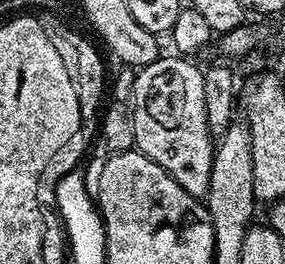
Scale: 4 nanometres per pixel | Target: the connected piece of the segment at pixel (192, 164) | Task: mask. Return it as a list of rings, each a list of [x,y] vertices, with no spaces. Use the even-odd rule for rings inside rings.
[[[161,55],[154,63],[143,66],[132,83],[132,118],[134,119],[135,148],[158,163],[186,192],[197,199],[203,198],[210,183],[210,167],[214,152],[214,138],[206,121],[203,77],[205,70],[195,65],[195,60],[184,55]]]

